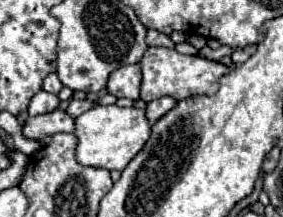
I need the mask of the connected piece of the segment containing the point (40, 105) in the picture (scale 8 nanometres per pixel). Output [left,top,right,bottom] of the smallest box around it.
[28,90,60,116]

